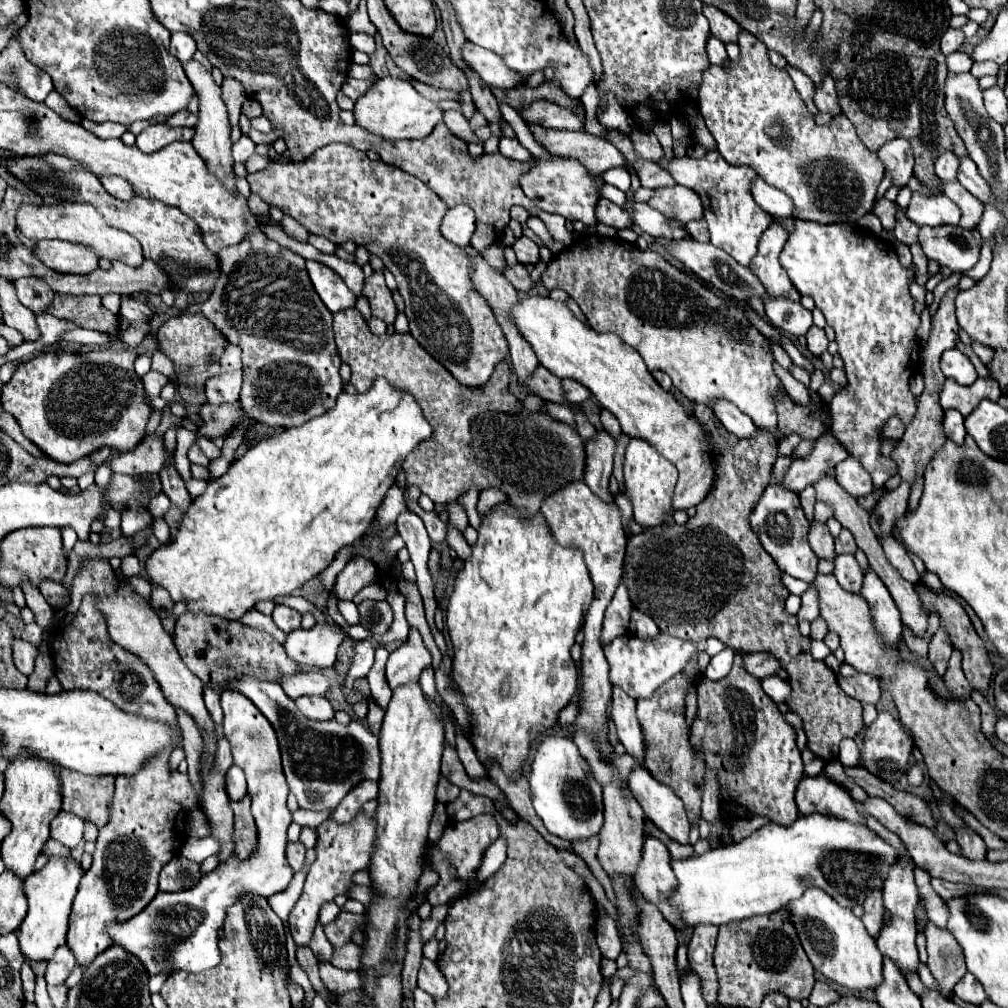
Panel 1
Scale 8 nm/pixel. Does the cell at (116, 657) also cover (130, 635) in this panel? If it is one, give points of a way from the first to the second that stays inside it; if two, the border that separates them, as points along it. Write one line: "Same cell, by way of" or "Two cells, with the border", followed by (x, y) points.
Two cells, with the border (98, 597), (99, 608), (107, 619), (108, 635), (117, 644), (120, 644), (120, 647), (133, 652), (133, 654), (139, 656), (147, 664), (161, 689)

